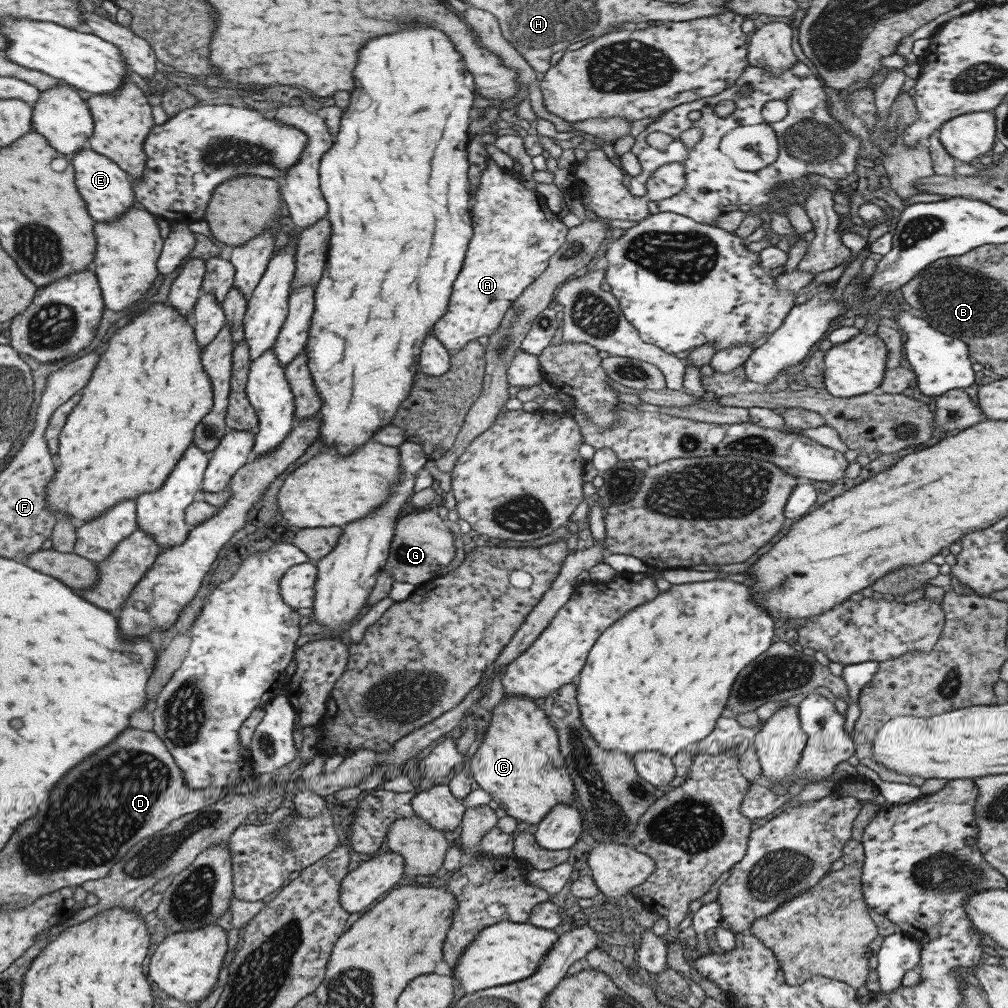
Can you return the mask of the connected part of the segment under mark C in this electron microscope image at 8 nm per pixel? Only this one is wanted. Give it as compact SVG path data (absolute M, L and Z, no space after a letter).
M505 696L492 708L482 741L465 763L465 767L473 779L473 786L487 792L491 800L505 811L505 815L515 819L517 823L537 825L555 804L573 802L574 786L558 749L556 730L545 716L543 709L525 696L509 696L509 698Z

